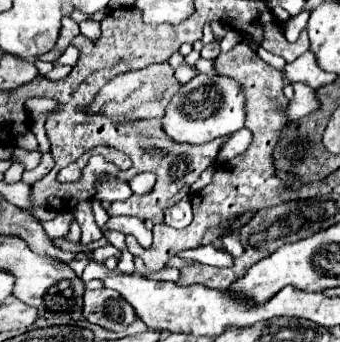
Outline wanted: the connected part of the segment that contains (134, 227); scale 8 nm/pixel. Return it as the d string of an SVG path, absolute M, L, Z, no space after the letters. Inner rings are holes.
M110 217L106 223L108 229L112 231L120 231L124 235L134 235L138 239L138 243L142 243L142 247L148 247L152 243L152 231L148 231L144 227L144 221L136 219L136 217Z

